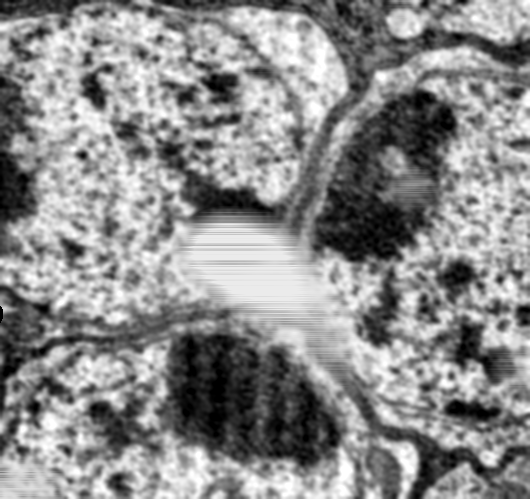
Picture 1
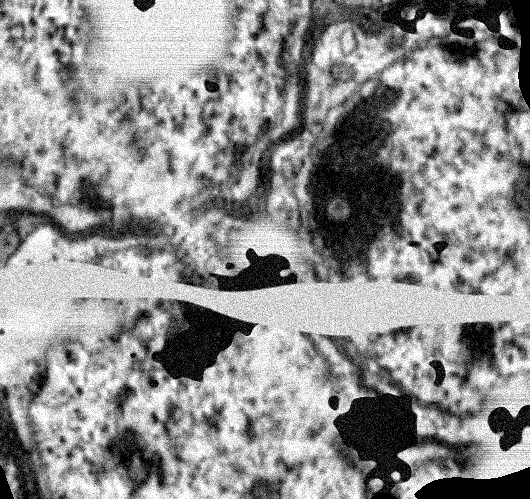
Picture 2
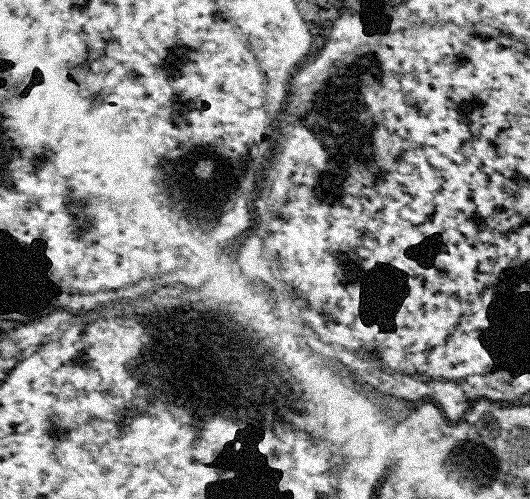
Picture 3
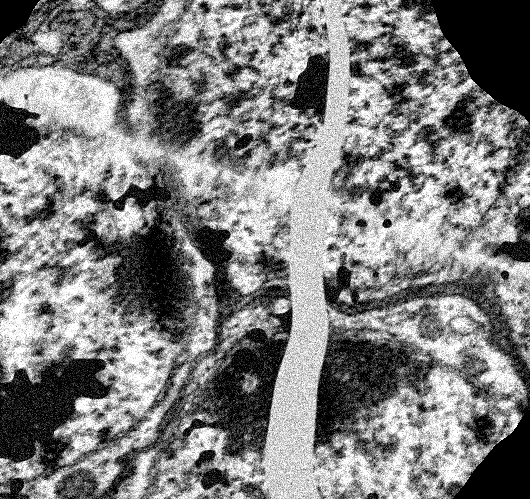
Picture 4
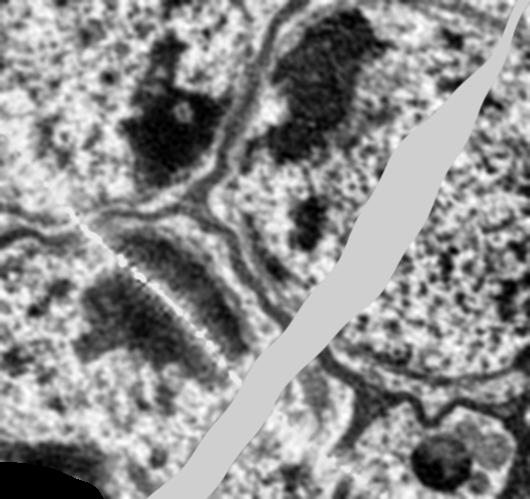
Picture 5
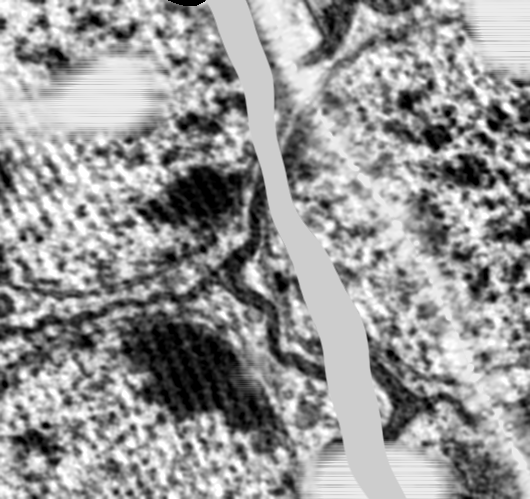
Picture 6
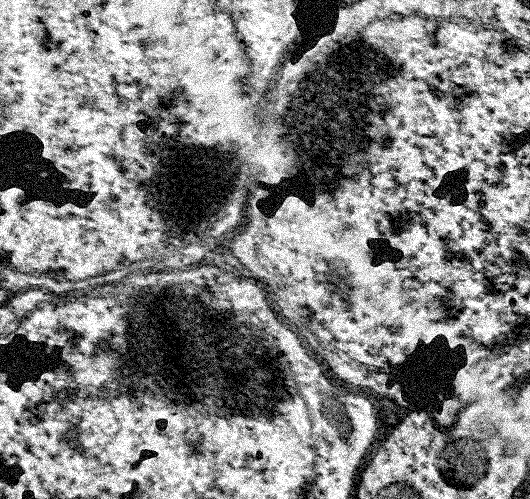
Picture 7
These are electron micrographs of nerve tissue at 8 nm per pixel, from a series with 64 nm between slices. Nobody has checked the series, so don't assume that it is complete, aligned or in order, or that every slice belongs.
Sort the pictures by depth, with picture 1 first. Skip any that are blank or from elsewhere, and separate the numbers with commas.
1, 7, 5, 3, 4, 2, 6

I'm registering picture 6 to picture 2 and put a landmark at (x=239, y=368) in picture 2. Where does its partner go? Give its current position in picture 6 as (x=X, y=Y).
(x=128, y=200)

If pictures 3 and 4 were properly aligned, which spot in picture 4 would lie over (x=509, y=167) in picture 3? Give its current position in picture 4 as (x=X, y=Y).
(x=377, y=30)

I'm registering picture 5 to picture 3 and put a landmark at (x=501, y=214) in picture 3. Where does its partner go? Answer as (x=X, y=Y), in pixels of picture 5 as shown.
(x=512, y=227)

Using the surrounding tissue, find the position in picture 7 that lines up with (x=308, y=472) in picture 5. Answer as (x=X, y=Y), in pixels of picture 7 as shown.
(x=316, y=483)

